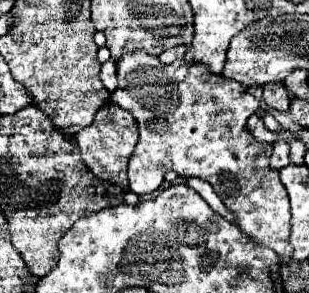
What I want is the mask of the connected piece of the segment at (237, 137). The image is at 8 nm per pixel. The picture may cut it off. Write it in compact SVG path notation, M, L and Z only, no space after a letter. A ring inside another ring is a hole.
M124 54L116 60L116 74L118 88L112 100L128 110L140 128L138 146L128 162L130 190L138 196L158 190L168 170L206 180L234 212L242 232L278 252L282 260L290 260L290 202L278 172L270 168L272 144L258 142L248 132L216 130L248 130L246 120L260 102L242 84L214 76L200 62L162 64L150 54ZM208 100L214 102L214 128L202 132L202 108Z

